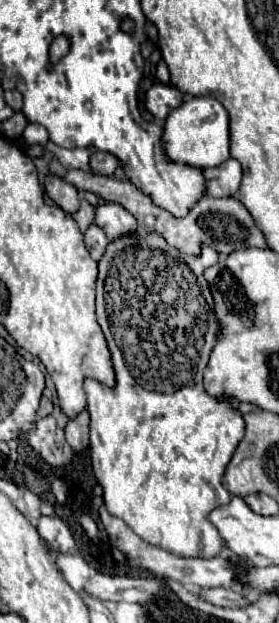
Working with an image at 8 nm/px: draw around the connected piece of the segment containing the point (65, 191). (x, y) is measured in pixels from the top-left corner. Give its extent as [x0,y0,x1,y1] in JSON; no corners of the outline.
[44,174,78,214]

